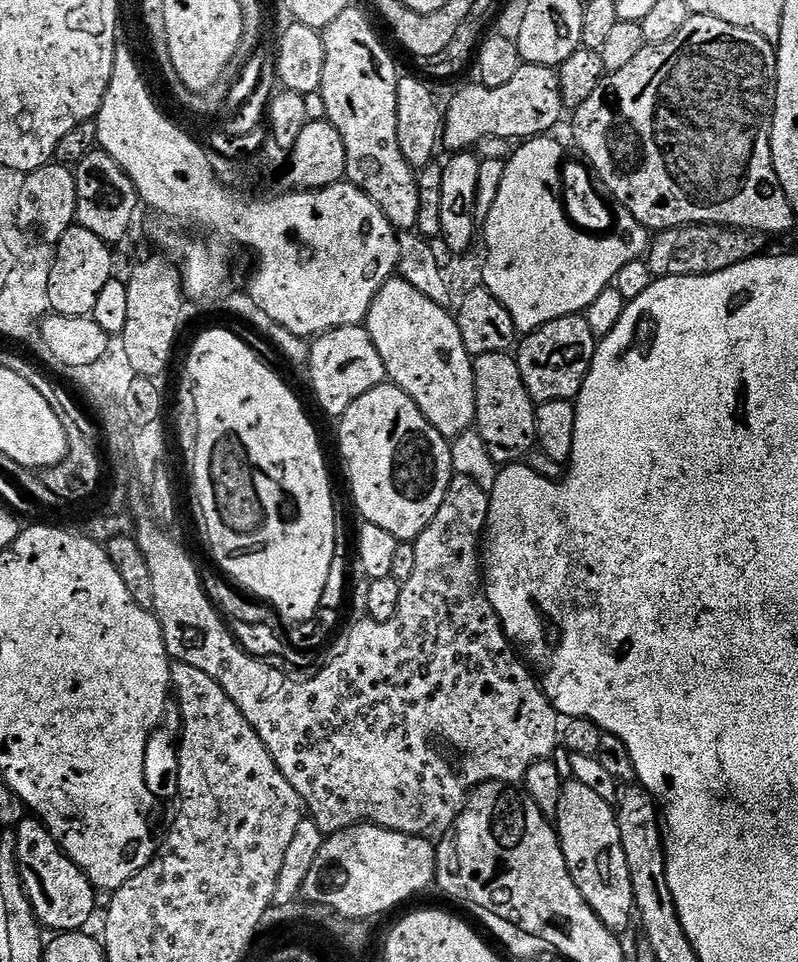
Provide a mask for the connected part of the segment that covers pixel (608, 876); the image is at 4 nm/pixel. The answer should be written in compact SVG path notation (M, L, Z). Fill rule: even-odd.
M569 779L558 802L554 827L570 878L574 878L574 886L578 886L590 910L598 914L611 932L624 934L628 923L631 920L633 923L636 899L632 893L630 870L626 866L626 850L622 850L622 834L618 830L615 807L598 798L590 786L582 786L582 782Z

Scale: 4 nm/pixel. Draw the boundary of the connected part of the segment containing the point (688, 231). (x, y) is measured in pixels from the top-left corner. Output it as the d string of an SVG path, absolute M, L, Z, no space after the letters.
M684 224L681 228L666 228L655 233L649 243L646 259L653 277L661 276L709 276L715 272L726 270L730 266L738 266L751 260L753 256L765 251L765 237L742 228L725 228L722 224Z

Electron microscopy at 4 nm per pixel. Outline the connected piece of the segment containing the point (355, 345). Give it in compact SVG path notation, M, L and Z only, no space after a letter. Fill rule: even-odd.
M346 326L323 332L311 341L306 374L312 379L312 392L321 410L328 416L339 418L353 402L362 398L362 394L385 383L388 371L367 327Z

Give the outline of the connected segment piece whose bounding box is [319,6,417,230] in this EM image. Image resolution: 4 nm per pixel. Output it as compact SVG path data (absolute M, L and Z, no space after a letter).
M356 6L338 14L322 35L325 66L319 92L326 98L327 121L342 134L346 146L347 183L361 188L397 230L415 229L417 173L402 158L402 149L398 147L396 64L376 37L371 22Z

